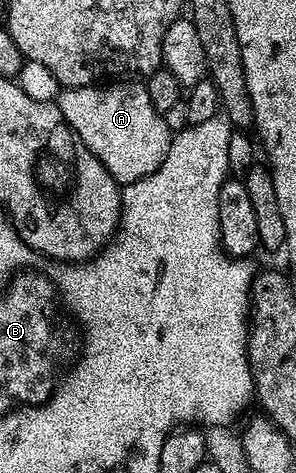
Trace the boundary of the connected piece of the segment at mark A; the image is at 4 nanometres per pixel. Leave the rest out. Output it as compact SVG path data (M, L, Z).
M116 80L111 84L69 86L59 91L61 94L58 97L58 105L68 127L78 136L78 140L82 140L82 144L86 144L86 148L90 148L90 152L94 152L94 156L98 156L106 172L110 172L110 176L114 176L114 180L121 184L137 182L153 174L162 164L162 160L166 160L173 135L164 115L151 103L147 85L140 80L124 81L128 80Z

